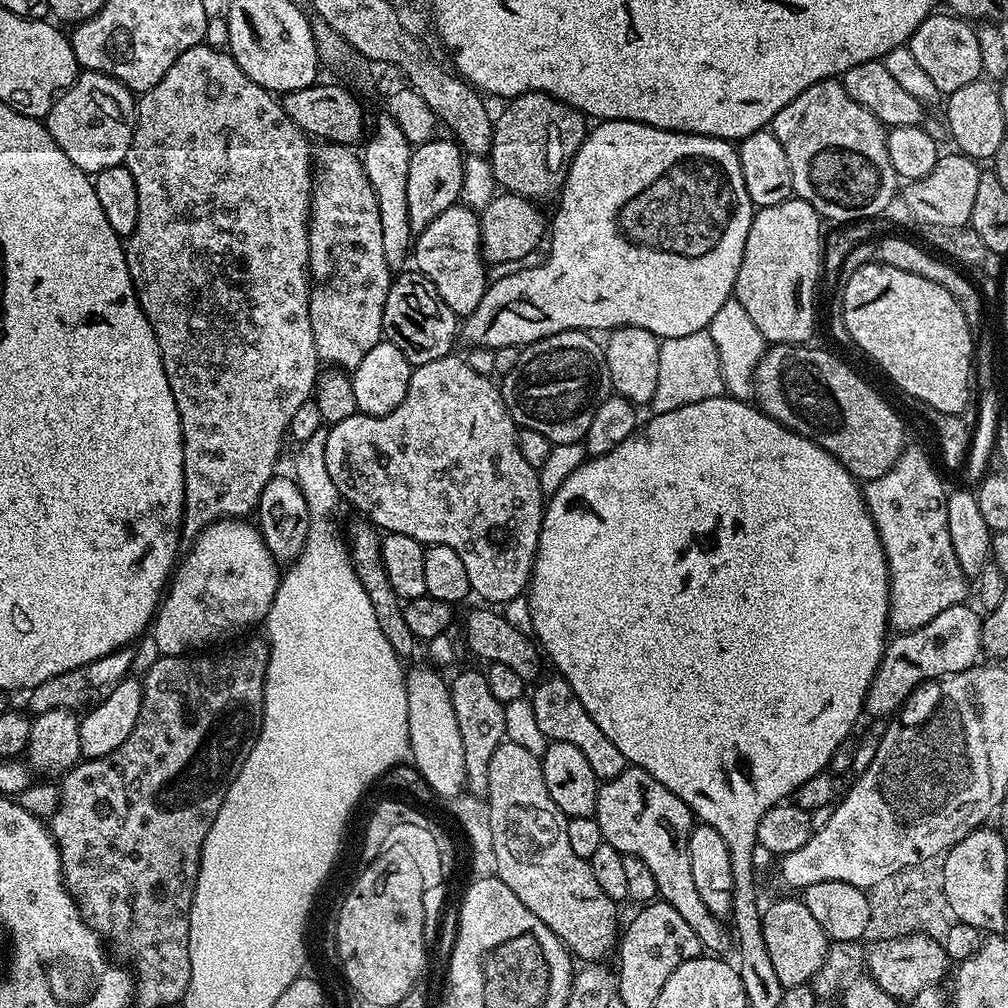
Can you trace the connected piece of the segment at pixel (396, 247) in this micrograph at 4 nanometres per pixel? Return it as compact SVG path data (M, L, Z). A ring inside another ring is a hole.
M381 114L373 124L371 121L363 148L366 178L370 178L370 186L374 186L374 198L378 198L378 215L382 218L382 250L386 253L388 265L396 266L407 256L409 259L410 247L414 242L414 234L410 230L410 216L406 211L406 173L410 170L413 145L408 143L392 116Z

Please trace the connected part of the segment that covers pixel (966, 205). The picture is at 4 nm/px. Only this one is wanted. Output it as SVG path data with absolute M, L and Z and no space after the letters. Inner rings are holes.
M955 150L949 152L949 156L948 153L941 155L934 170L926 178L913 180L907 185L908 193L905 194L904 200L908 203L913 218L921 225L934 223L962 227L972 219L974 197L978 195L978 182L982 175L981 165Z

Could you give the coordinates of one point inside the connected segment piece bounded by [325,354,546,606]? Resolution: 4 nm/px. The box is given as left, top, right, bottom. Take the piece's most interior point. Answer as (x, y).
(443, 467)

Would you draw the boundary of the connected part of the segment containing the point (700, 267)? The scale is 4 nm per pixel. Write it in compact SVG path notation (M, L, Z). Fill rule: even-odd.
M606 120L595 125L597 128L585 135L582 146L578 146L578 150L574 154L574 158L570 161L564 173L564 185L560 187L558 199L555 201L556 213L550 216L550 235L546 240L546 248L548 244L547 254L543 257L539 267L525 267L520 272L512 272L509 276L500 276L497 280L493 279L488 287L484 290L482 302L478 302L478 306L463 321L462 336L469 340L468 344L479 346L482 348L491 348L493 350L500 347L510 347L512 345L523 346L533 344L535 340L541 340L547 336L553 336L559 332L574 332L583 330L589 334L607 333L614 328L625 328L626 326L638 326L642 330L650 330L650 334L654 334L660 340L669 340L670 338L682 338L682 334L694 334L702 332L711 324L714 314L718 314L718 310L722 310L722 306L733 295L736 279L738 278L738 266L742 266L742 250L746 250L746 234L750 234L750 222L754 215L754 206L750 202L750 194L746 194L746 182L742 182L742 166L740 165L740 153L729 141L719 140L713 136L693 136L690 132L667 132L661 128L655 128L649 124L639 124L633 120Z

